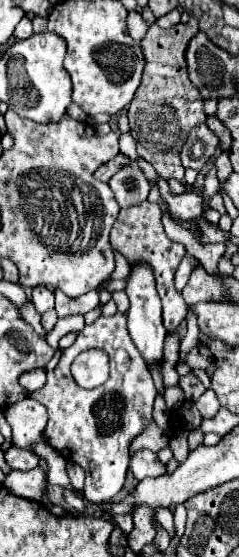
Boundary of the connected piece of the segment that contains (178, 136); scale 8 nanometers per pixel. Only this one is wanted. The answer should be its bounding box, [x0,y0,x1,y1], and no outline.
[131,17,207,191]

